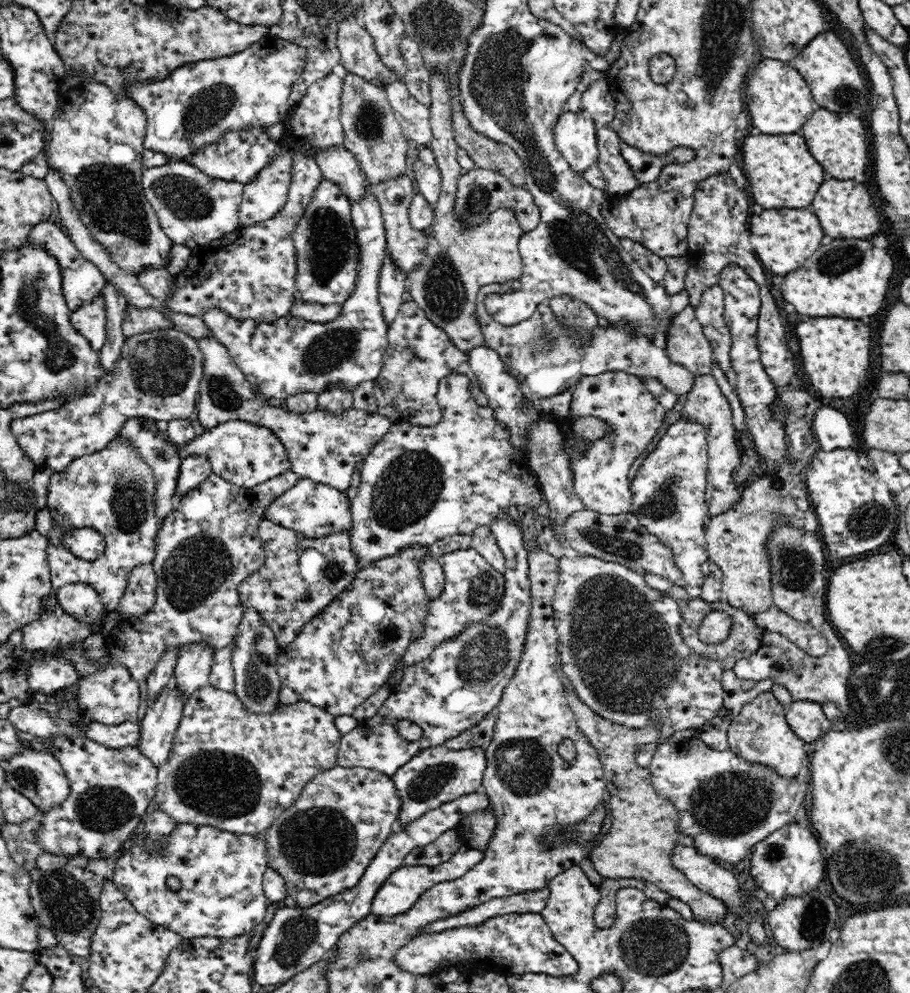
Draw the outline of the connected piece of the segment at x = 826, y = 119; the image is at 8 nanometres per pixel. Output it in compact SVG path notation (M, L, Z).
M818 108L809 116L800 134L807 138L808 149L812 157L823 166L827 177L839 180L853 180L856 174L864 174L871 156L870 146L866 144L866 130L862 121L850 112L832 112L830 109Z

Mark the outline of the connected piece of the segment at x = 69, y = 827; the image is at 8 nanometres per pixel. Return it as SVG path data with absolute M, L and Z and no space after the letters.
M50 736L53 755L59 760L69 782L69 794L64 801L40 812L37 820L36 842L40 850L55 856L72 858L76 855L89 859L107 859L116 850L122 849L132 830L140 824L142 815L155 798L158 784L158 767L142 749L129 745L124 748L108 748L101 742L84 736Z

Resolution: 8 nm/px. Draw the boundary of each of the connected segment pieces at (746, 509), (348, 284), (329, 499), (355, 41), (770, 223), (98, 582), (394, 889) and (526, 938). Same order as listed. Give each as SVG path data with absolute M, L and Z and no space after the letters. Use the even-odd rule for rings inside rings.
M762 474L756 482L746 486L737 504L722 515L709 516L705 525L706 548L709 561L716 563L723 572L722 588L731 607L740 608L746 614L768 610L774 605L771 589L771 568L765 554L765 540L778 517L791 521L792 525L803 526L806 512L795 503L776 475Z
M323 179L316 188L309 204L301 212L296 225L293 226L292 237L297 255L297 272L295 285L297 295L306 301L315 301L316 304L339 304L350 298L356 292L356 282L358 282L358 272L362 270L361 249L356 244L357 232L351 223L351 203L344 195L340 186Z
M301 477L296 484L280 495L266 510L265 518L281 527L298 531L308 538L320 539L332 534L352 536L354 517L351 515L350 497L342 489L314 481L311 477Z
M354 14L346 16L346 20L338 24L336 38L342 64L347 71L354 72L356 76L378 86L390 85L399 77L382 64L375 49L373 36L356 23Z
M770 208L763 209L760 214L750 212L751 245L756 257L764 268L775 274L786 275L802 266L820 248L825 234L819 217L810 208Z
M114 437L106 448L98 452L81 456L72 461L63 471L55 472L50 480L50 493L47 496L46 508L51 512L54 527L48 532L48 546L46 549L47 561L51 572L52 588L59 589L73 581L86 581L96 588L106 613L113 613L119 606L119 602L127 590L127 580L130 572L143 564L150 564L155 557L157 534L160 526L157 526L156 505L153 497L156 496L156 482L153 480L144 459L140 458L129 442L123 442ZM79 528L93 528L99 532L105 542L103 555L94 561L82 560L66 547L62 540L66 532L79 530Z
M469 848L456 852L446 863L439 864L438 867L421 867L402 865L397 868L388 880L376 892L375 899L371 904L371 914L381 918L392 918L396 915L404 915L414 907L423 892L426 892L432 885L440 884L460 879L472 867L476 866L482 859L484 853L482 851Z
M514 913L488 919L486 923L479 924L479 926L456 927L430 935L418 934L408 944L402 945L393 953L392 962L397 970L410 972L413 975L428 975L438 973L441 970L439 964L445 959L448 959L448 961L450 959L454 961L472 961L474 965L481 968L481 971L490 970L502 976L542 973L559 977L576 975L579 972L579 961L555 939L541 914L536 913Z

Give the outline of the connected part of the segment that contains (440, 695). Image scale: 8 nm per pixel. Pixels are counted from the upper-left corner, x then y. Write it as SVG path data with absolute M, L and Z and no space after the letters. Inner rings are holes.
M506 519L489 525L498 548L505 558L505 595L500 606L482 622L470 622L460 634L440 644L427 660L410 665L401 680L390 688L390 696L376 714L363 719L340 742L336 764L378 769L393 775L419 750L444 746L446 740L460 736L473 728L494 707L498 706L503 690L516 674L523 658L528 629L531 627L532 597L528 580L527 550L518 525ZM398 720L411 720L420 725L424 734L420 740L409 742L396 731Z

